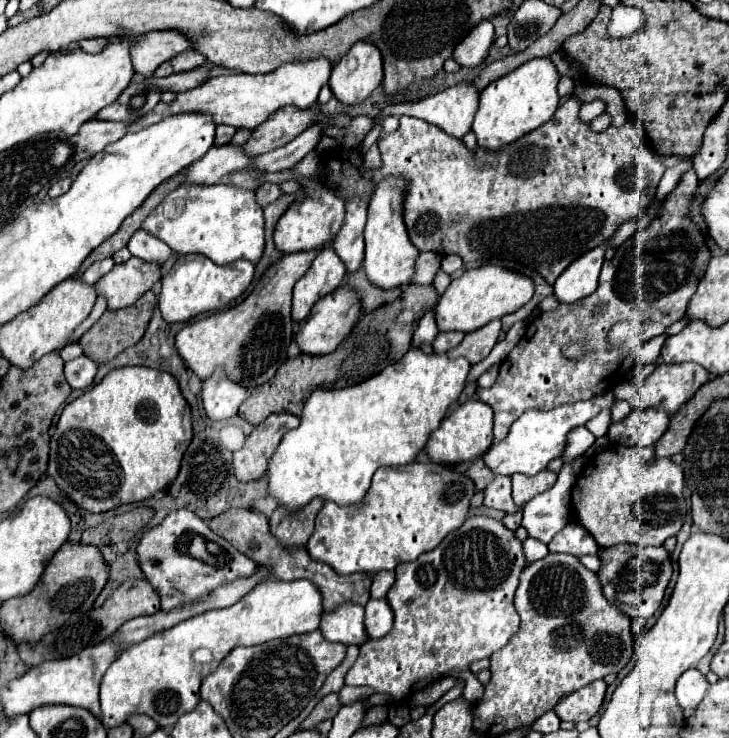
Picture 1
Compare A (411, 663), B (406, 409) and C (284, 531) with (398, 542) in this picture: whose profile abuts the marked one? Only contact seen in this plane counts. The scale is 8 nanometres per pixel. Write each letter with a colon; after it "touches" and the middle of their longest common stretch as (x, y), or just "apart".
A: touches (435, 547)
B: touches (365, 493)
C: touches (314, 523)

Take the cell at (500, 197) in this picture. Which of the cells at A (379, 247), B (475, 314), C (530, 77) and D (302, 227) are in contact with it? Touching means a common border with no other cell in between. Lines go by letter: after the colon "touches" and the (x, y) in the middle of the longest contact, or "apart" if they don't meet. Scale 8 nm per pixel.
A: touches (403, 206)
B: touches (491, 263)
C: touches (520, 136)
D: touches (329, 189)

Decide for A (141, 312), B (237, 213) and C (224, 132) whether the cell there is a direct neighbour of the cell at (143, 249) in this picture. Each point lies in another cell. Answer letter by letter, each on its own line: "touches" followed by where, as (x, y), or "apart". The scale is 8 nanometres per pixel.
A: apart
B: touches (158, 238)
C: apart

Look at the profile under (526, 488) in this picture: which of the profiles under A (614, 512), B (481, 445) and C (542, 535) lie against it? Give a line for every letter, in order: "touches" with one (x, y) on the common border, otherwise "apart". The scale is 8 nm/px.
A: apart
B: apart
C: touches (540, 492)

